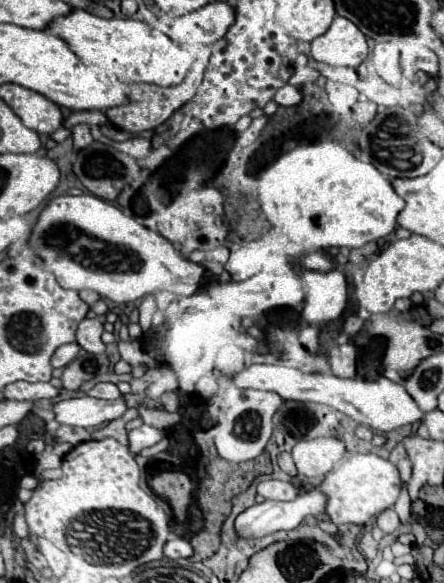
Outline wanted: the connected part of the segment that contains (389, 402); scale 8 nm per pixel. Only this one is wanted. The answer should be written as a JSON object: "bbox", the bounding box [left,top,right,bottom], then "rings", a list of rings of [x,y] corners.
{"bbox":[233,365,423,433],"rings":[[[251,365],[243,369],[241,373],[233,375],[233,381],[237,387],[243,387],[243,389],[253,387],[253,389],[263,389],[263,391],[273,391],[281,395],[283,399],[291,399],[291,401],[313,401],[313,403],[335,407],[337,411],[345,413],[357,423],[367,425],[379,433],[387,433],[397,427],[411,425],[423,419],[423,411],[413,401],[413,397],[409,397],[405,387],[401,383],[389,381],[387,377],[381,377],[379,381],[341,379],[335,375],[303,373],[299,369],[285,367],[285,365]]]}

